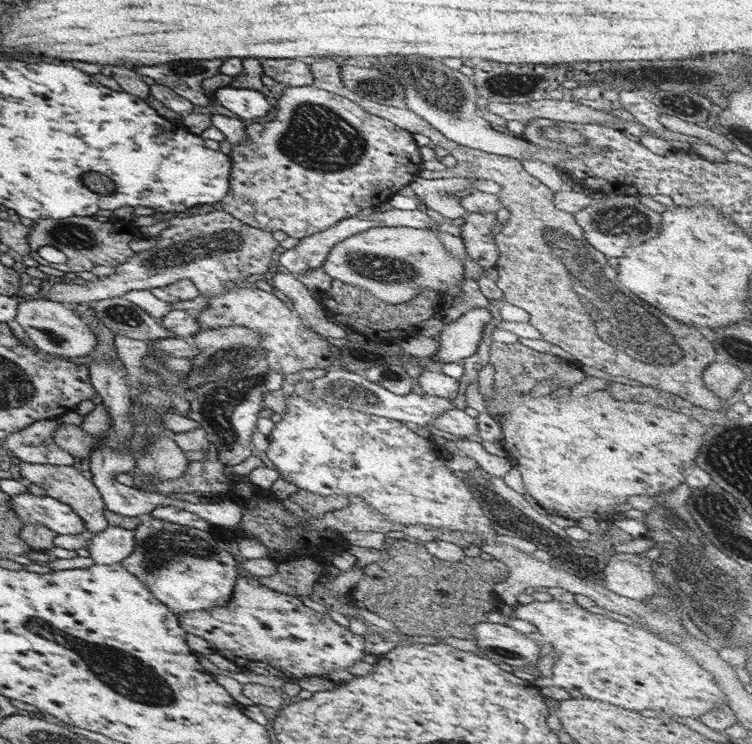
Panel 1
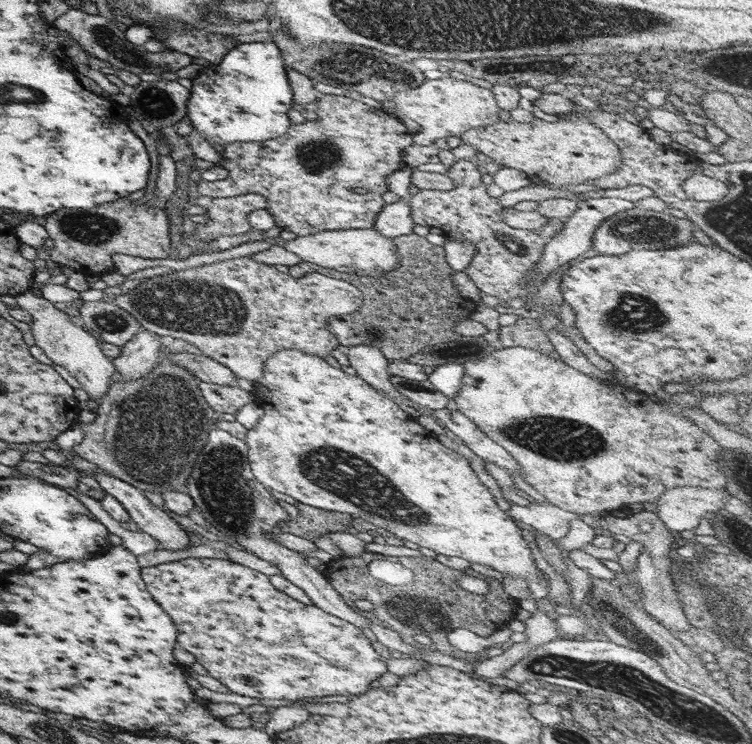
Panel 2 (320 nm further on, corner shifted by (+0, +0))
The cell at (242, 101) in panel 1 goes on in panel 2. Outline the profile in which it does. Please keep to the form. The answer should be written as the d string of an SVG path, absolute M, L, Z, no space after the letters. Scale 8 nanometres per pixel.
M271 41L239 44L229 50L219 64L205 66L191 78L185 117L211 147L277 138L285 134L290 125L287 110L291 108L292 94L285 70L281 54Z

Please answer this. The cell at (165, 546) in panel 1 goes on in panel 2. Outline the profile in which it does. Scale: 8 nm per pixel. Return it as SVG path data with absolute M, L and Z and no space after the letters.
M94 472L93 478L97 481L97 484L103 489L105 494L115 498L126 510L127 515L130 519L137 525L139 531L149 534L149 537L153 538L158 542L157 550L167 550L167 552L177 552L177 550L185 550L189 548L189 534L175 523L164 510L157 508L153 505L142 493L130 486L126 482L119 480L118 478L113 478L107 473L97 473Z

